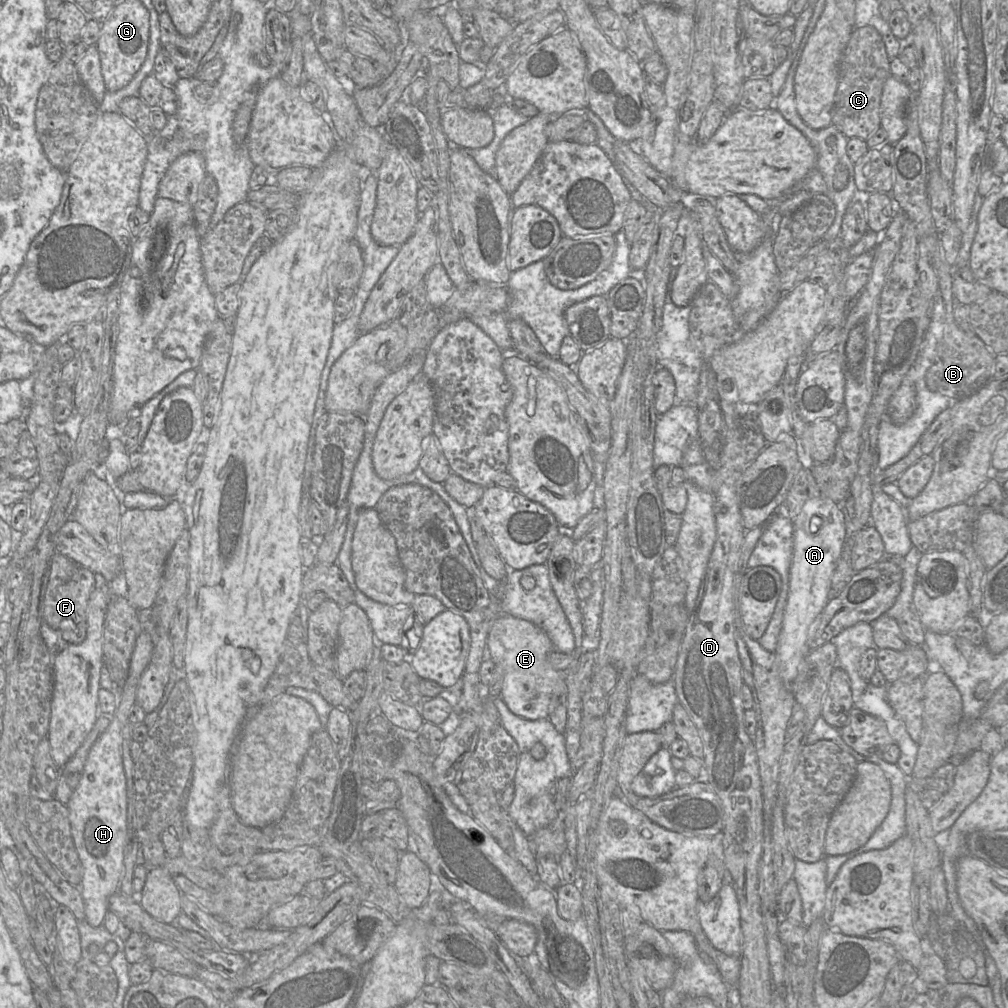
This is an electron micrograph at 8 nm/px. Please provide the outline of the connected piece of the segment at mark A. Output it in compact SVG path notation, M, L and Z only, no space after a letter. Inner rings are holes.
M822 494L821 497L810 499L804 504L793 526L793 556L788 598L775 650L780 675L790 687L805 657L810 652L807 639L809 627L831 598L832 576L846 541L844 513L839 509L838 504L823 497ZM814 516L822 521L822 526L817 534L809 535L808 526Z

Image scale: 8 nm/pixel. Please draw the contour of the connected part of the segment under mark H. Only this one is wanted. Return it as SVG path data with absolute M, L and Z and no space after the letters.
M142 632L136 639L131 655L127 680L122 689L122 699L107 729L91 747L81 779L67 803L71 834L79 855L83 877L79 889L84 902L85 920L99 927L109 911L108 899L119 891L123 877L124 850L128 843L127 786L122 760L121 730L129 722L131 709L142 673L148 667L153 652L150 634Z

